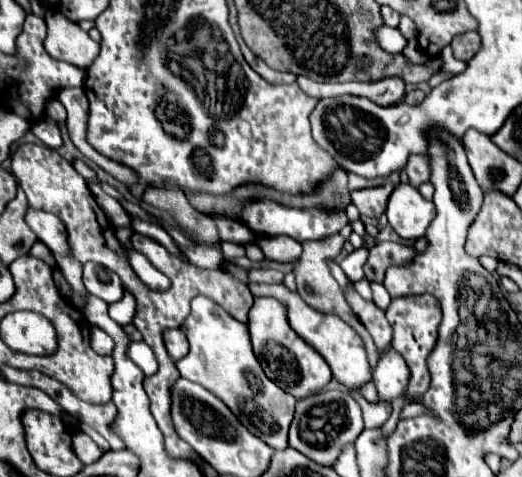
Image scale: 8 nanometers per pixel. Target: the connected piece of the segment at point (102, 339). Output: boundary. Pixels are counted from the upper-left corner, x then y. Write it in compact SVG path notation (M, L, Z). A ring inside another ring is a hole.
M93 329L91 331L91 347L99 353L99 355L111 355L113 353L113 339L101 331L101 329Z

